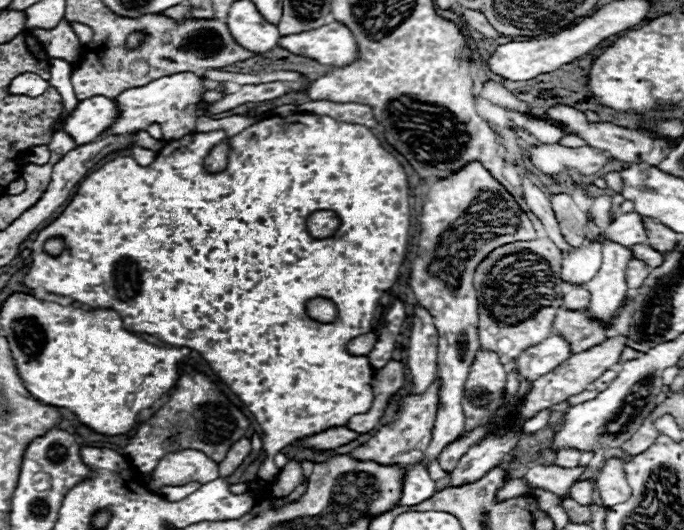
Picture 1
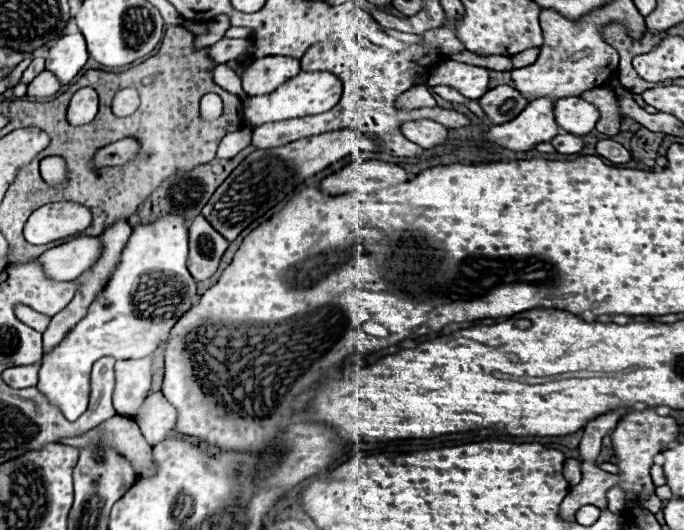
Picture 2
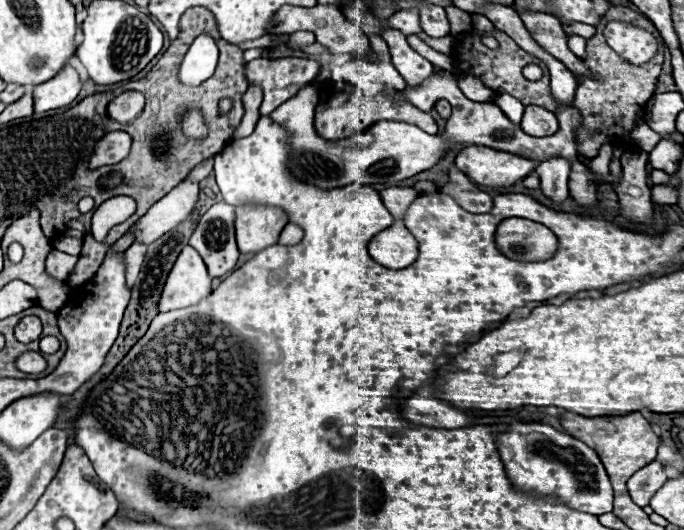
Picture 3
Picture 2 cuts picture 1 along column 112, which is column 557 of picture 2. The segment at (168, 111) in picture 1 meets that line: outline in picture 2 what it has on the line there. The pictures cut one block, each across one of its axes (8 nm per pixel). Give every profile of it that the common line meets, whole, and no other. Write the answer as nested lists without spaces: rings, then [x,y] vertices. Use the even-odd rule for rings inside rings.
[[[542,96],[530,100],[520,116],[512,122],[492,126],[486,134],[490,142],[496,142],[514,152],[526,152],[536,144],[550,142],[552,136],[560,134],[560,126],[554,118],[554,98]]]

